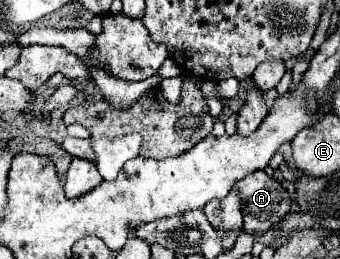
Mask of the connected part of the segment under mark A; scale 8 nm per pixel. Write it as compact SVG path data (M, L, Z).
M265 171L251 173L249 177L245 177L245 181L237 181L235 189L241 197L245 233L269 231L273 223L289 213L289 193Z

